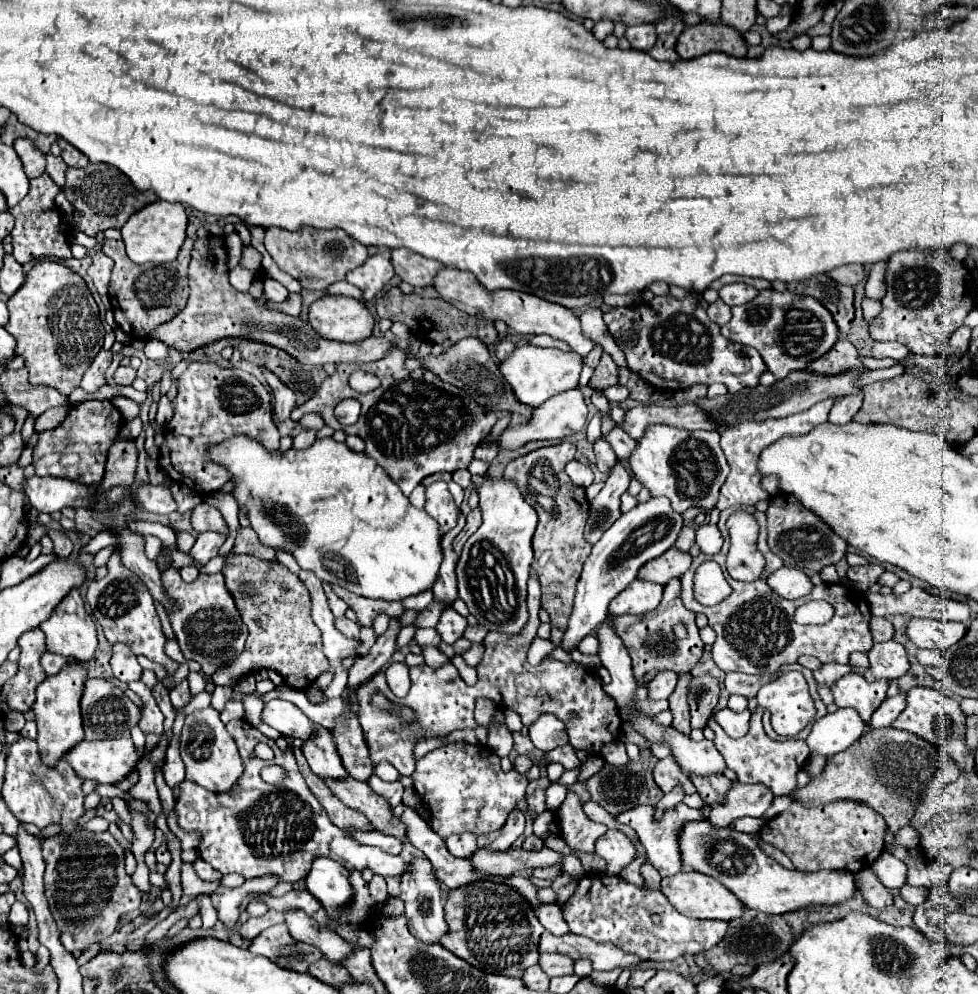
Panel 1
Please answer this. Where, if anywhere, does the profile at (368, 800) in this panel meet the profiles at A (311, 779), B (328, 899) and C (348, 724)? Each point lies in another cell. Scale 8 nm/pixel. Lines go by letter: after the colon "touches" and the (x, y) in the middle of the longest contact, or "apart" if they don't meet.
A: touches (346, 804)
B: apart
C: touches (357, 778)

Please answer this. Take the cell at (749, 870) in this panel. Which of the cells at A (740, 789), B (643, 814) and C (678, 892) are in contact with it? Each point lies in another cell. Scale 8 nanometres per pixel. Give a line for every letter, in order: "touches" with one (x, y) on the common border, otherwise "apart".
A: touches (715, 825)
B: touches (677, 836)
C: touches (721, 885)

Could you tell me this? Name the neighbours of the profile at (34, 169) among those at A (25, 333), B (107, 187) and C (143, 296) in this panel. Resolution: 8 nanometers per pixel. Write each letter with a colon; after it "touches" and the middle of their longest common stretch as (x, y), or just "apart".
A: apart
B: apart
C: apart

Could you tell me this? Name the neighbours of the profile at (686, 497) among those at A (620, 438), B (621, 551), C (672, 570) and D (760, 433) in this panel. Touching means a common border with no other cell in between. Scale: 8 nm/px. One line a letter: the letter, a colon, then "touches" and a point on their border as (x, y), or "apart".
A: touches (632, 452)
B: touches (669, 503)
C: apart
D: touches (728, 466)

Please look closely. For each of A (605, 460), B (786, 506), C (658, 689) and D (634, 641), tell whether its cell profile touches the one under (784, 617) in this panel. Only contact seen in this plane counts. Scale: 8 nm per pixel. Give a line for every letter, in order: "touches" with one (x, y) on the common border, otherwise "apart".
A: apart
B: touches (768, 541)
C: apart
D: touches (682, 599)

